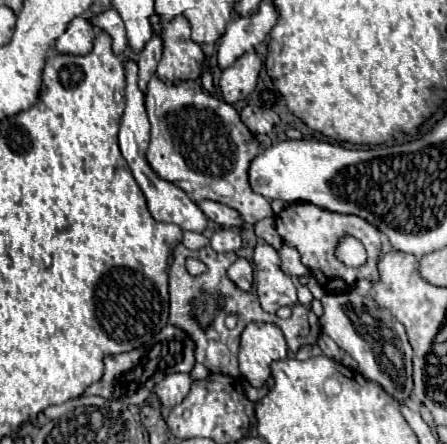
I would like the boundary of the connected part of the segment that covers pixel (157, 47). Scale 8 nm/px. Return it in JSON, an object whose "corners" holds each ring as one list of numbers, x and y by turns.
{"corners":[[151,16,151,24,155,30,153,40,149,40,149,44,143,48,143,52,139,54,137,66,139,66,139,90,145,92,147,90,147,82,149,78,155,74,157,62,161,60,161,50,163,50,163,42,161,42,161,26,159,26,159,16]]}

